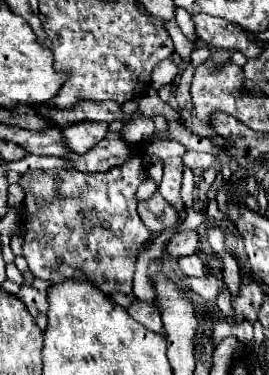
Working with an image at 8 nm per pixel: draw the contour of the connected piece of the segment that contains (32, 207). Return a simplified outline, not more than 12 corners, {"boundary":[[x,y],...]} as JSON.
{"boundary":[[140,153],[24,173],[38,279],[132,293]]}

